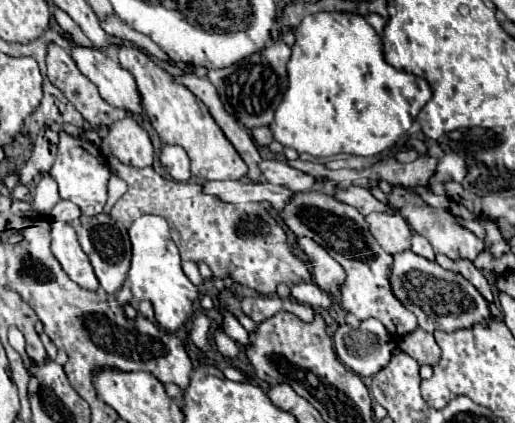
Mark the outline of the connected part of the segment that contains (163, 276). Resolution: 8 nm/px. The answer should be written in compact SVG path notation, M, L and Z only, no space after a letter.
M142 215L134 219L128 229L132 241L132 265L128 271L132 295L136 299L148 299L154 305L156 321L166 331L180 329L192 313L192 303L198 299L198 287L190 283L180 267L178 247L174 245L168 223L158 215Z

